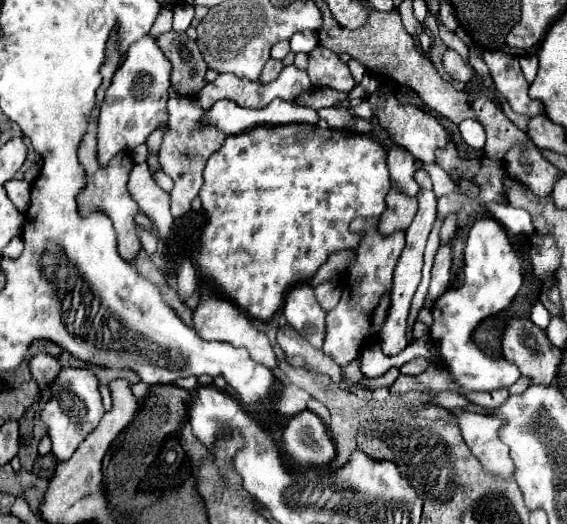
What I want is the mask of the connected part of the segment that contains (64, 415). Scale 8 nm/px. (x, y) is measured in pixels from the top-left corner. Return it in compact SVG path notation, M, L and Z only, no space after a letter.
M62 367L58 377L50 383L50 395L52 397L46 403L40 419L46 425L48 437L52 439L52 453L58 461L64 461L70 459L78 443L86 439L86 435L100 423L104 415L98 391L98 377L86 367Z

